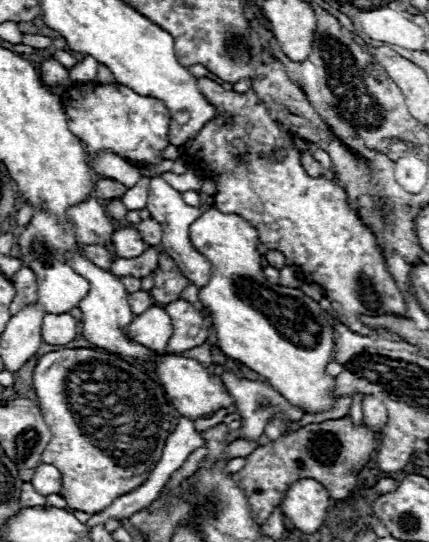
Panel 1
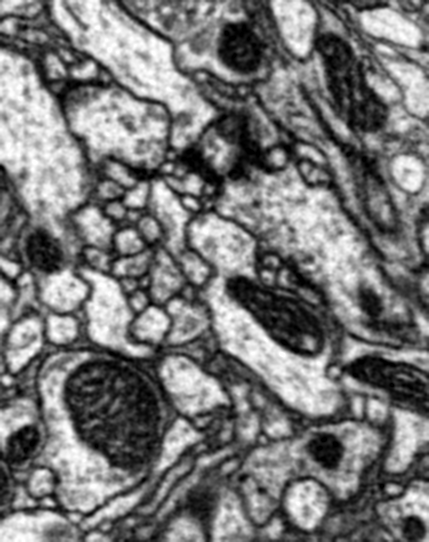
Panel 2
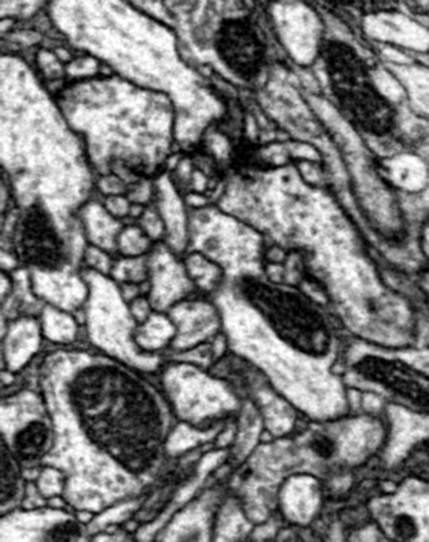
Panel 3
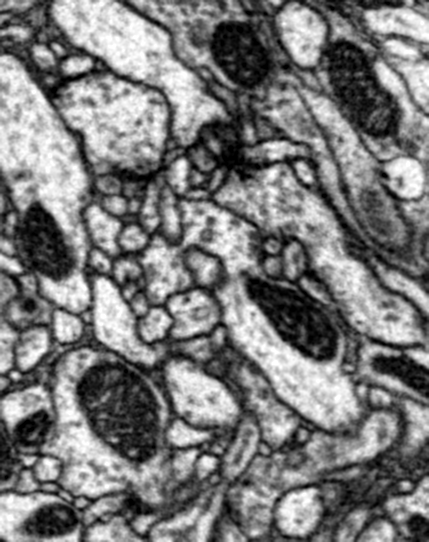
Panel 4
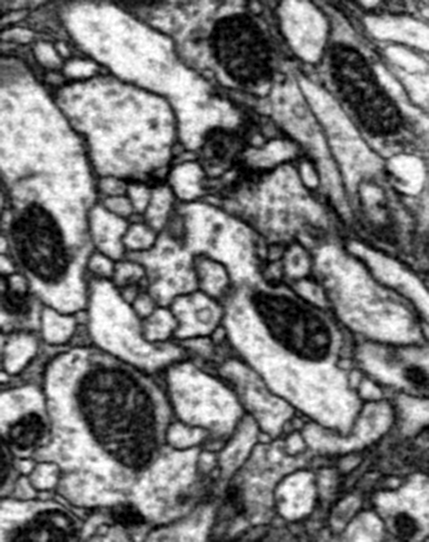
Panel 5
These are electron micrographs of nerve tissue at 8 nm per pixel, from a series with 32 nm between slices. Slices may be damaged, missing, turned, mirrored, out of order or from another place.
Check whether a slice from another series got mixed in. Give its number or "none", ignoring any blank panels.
none

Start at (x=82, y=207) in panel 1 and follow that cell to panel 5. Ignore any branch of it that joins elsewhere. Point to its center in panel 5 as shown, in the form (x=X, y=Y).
(x=107, y=229)

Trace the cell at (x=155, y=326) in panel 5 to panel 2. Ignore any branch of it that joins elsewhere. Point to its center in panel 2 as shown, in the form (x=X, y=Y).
(x=151, y=327)

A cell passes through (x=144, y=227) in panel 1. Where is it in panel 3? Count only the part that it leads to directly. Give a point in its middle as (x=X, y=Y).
(x=153, y=226)

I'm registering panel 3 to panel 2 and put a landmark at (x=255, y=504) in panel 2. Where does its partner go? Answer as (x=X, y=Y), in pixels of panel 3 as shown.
(x=255, y=502)

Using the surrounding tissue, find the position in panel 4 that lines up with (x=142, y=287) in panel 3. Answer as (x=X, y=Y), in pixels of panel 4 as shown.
(x=140, y=282)

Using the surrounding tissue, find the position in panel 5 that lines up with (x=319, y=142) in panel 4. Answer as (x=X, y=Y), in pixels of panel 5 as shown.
(x=322, y=142)

